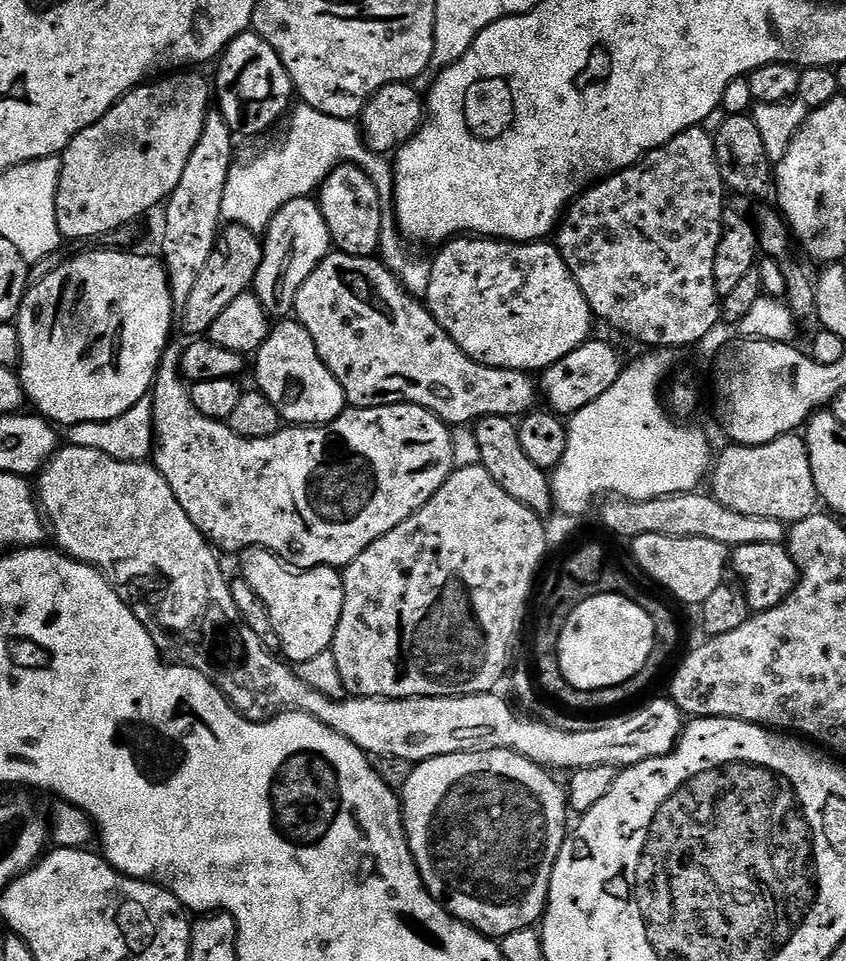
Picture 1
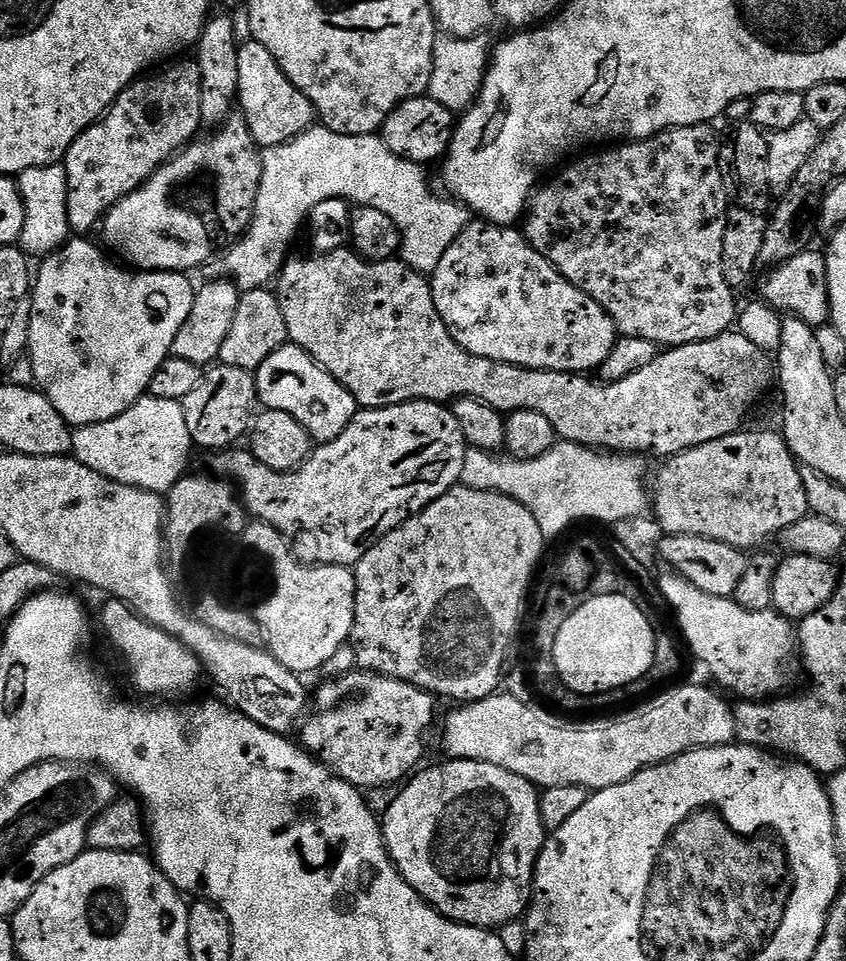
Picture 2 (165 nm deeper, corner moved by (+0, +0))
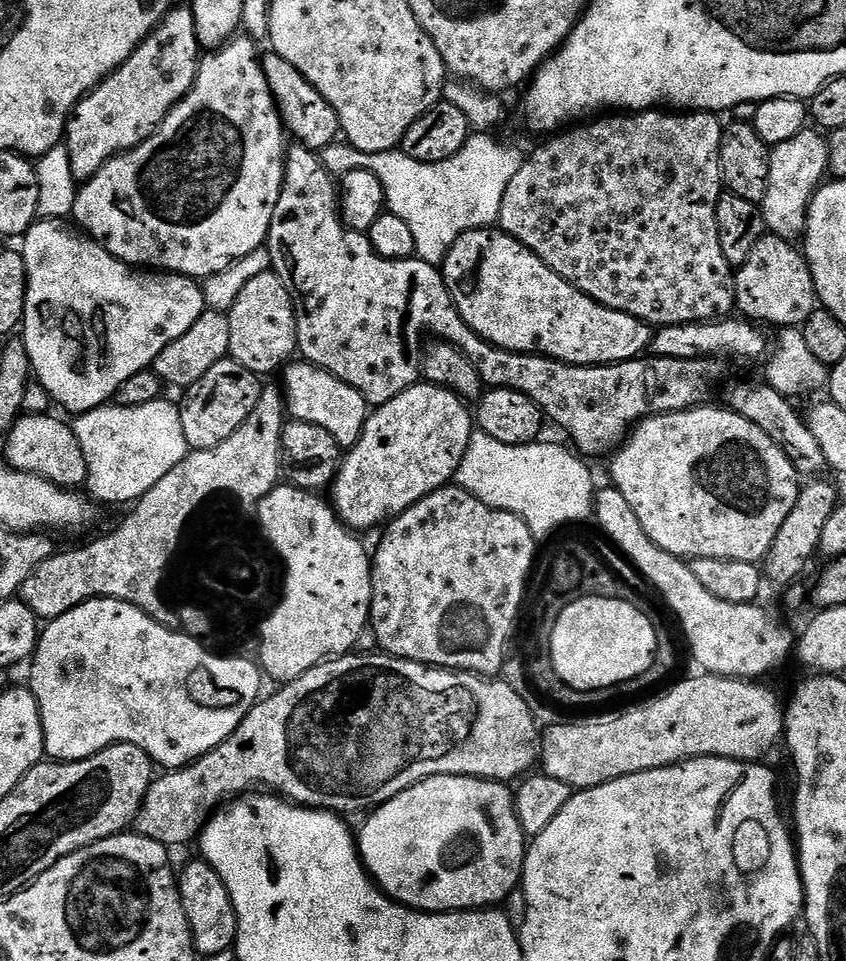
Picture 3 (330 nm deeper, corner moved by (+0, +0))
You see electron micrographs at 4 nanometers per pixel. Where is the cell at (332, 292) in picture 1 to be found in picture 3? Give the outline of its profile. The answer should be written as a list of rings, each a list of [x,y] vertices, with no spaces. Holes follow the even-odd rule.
[[[293,143],[287,149],[286,163],[284,165],[284,189],[278,198],[278,206],[274,206],[274,218],[270,222],[266,247],[272,259],[271,271],[276,272],[278,278],[282,278],[282,282],[290,290],[290,298],[294,302],[294,310],[296,311],[296,347],[299,355],[307,363],[326,370],[331,376],[337,376],[342,382],[346,382],[351,388],[358,390],[358,394],[362,394],[362,398],[368,401],[369,405],[379,406],[390,402],[390,398],[402,394],[405,390],[414,387],[418,383],[422,376],[422,339],[420,340],[420,335],[423,332],[429,332],[432,335],[429,337],[446,344],[452,344],[458,350],[462,350],[462,354],[466,354],[466,358],[470,358],[474,370],[478,370],[482,382],[489,389],[509,388],[510,390],[518,390],[522,394],[526,394],[540,407],[540,411],[544,413],[551,423],[553,420],[576,443],[574,445],[575,451],[581,457],[589,458],[588,456],[604,455],[607,457],[619,449],[620,445],[628,439],[632,429],[640,421],[647,420],[650,416],[662,416],[666,412],[687,412],[690,408],[703,405],[707,401],[704,399],[715,390],[716,383],[723,378],[725,365],[715,358],[705,358],[703,360],[637,358],[635,360],[627,360],[621,364],[581,366],[579,364],[563,364],[561,360],[551,360],[548,356],[533,356],[531,352],[508,352],[504,348],[495,348],[493,344],[488,344],[482,339],[477,332],[470,330],[470,326],[466,326],[462,314],[458,314],[458,310],[450,298],[450,290],[444,281],[443,271],[437,265],[427,264],[415,258],[411,260],[387,260],[386,258],[382,258],[374,250],[374,246],[368,241],[365,233],[355,232],[344,225],[344,221],[340,219],[338,184],[337,181],[335,184],[332,180],[335,180],[333,173],[329,172],[328,167],[324,165],[323,159],[317,153],[311,152],[304,145],[297,143]]]

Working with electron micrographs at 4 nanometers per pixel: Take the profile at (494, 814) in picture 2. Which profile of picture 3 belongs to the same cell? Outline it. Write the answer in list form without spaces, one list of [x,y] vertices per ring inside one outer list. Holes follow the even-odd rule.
[[[432,776],[429,780],[419,780],[414,787],[407,788],[405,792],[400,792],[392,800],[379,805],[369,816],[372,817],[365,822],[364,829],[358,832],[360,858],[364,862],[364,867],[368,869],[368,875],[376,881],[380,891],[408,908],[414,908],[417,912],[437,914],[465,910],[492,910],[503,905],[504,899],[521,887],[526,837],[518,822],[513,789],[507,783],[499,780],[479,780],[473,776]]]

